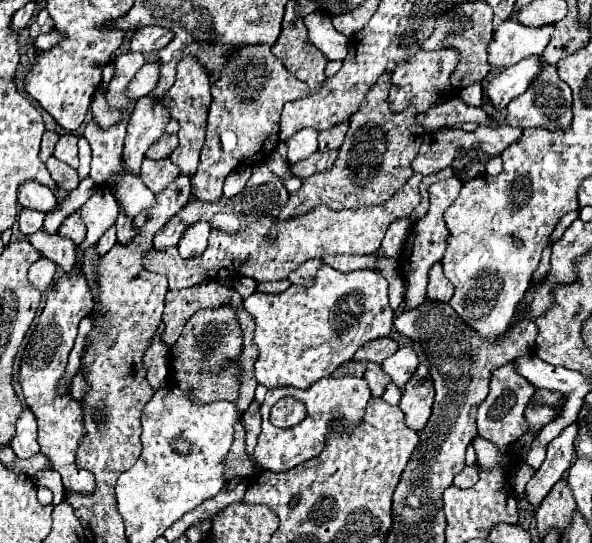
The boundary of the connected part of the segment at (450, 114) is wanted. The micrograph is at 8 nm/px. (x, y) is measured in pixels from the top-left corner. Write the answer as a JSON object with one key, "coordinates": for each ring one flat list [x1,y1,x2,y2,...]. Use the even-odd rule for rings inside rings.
{"coordinates":[[451,99,451,101,445,101,441,105,429,109,426,113,419,113,415,116,415,121,419,125,423,125,425,131,439,131,443,127,453,127,453,125,467,123,467,121,475,121,475,123,487,125,487,127,497,127,499,125,481,107,473,109,473,107,465,105,461,99]]}

